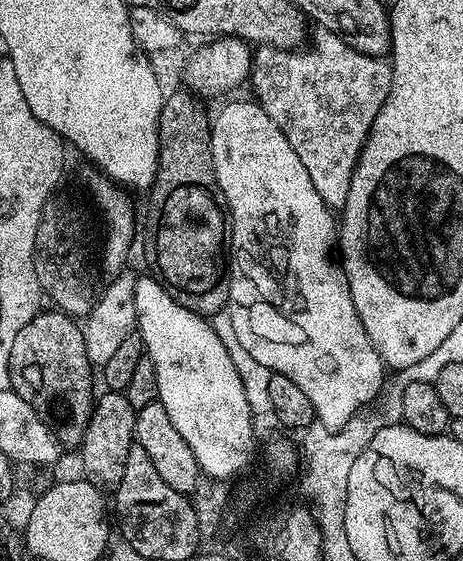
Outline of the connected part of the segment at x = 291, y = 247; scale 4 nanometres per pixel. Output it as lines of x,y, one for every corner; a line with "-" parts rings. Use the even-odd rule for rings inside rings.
255,100
232,101
220,109
220,114
211,118
212,122
212,166
216,182
220,188
220,194
224,196
227,216
230,218
230,280
228,282
228,304
226,306
230,320
234,323
234,331
238,334
238,340
245,345
246,351
262,363
262,367
272,370
274,373
286,375
294,379
294,383
309,397
310,403
314,403
316,421
330,427
341,429
352,425
352,416
363,405
368,405
376,396
381,396
386,384
386,366
378,355
374,343
370,343
370,335
366,335
366,327
362,327
362,319
358,319
358,311
354,311
354,299
350,299
350,283
344,274
343,264
338,260
334,250
338,245
338,221
333,210
329,209
322,195
318,195
314,188
314,182
310,175
306,175
306,167
302,167
302,159
294,147
282,135
278,123
266,115
266,111

